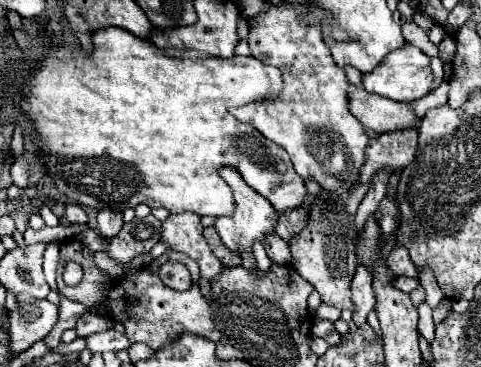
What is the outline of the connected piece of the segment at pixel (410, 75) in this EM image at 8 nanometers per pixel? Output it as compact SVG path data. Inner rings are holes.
M406 42L402 48L390 52L372 72L364 74L366 92L380 94L380 96L386 96L386 98L396 100L396 102L418 100L418 98L422 98L422 96L426 96L430 92L432 84L434 84L434 74L428 68L426 54L420 48L412 46L410 42Z

